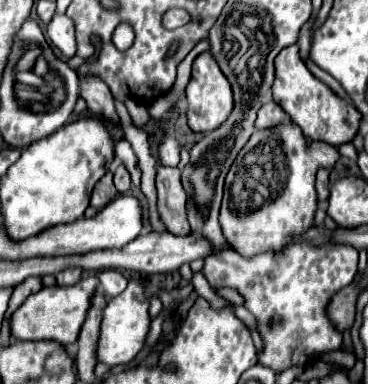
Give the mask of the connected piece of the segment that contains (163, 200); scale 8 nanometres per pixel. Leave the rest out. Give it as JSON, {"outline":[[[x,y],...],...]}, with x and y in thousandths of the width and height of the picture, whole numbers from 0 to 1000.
{"outline":[[[429,432],[424,490],[429,490],[429,552],[457,604],[478,615],[516,609],[516,583],[505,568],[505,505],[489,474],[489,443]]]}

